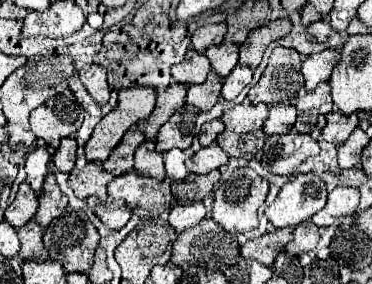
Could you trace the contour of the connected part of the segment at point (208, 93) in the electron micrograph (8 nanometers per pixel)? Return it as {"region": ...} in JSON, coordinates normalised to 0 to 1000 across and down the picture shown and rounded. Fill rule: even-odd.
{"region":[[[567,246],[546,296],[513,296],[508,303],[503,359],[530,373],[535,387],[556,394],[556,387],[567,387],[578,373],[589,331],[594,331],[594,303],[599,303],[599,275]]]}

